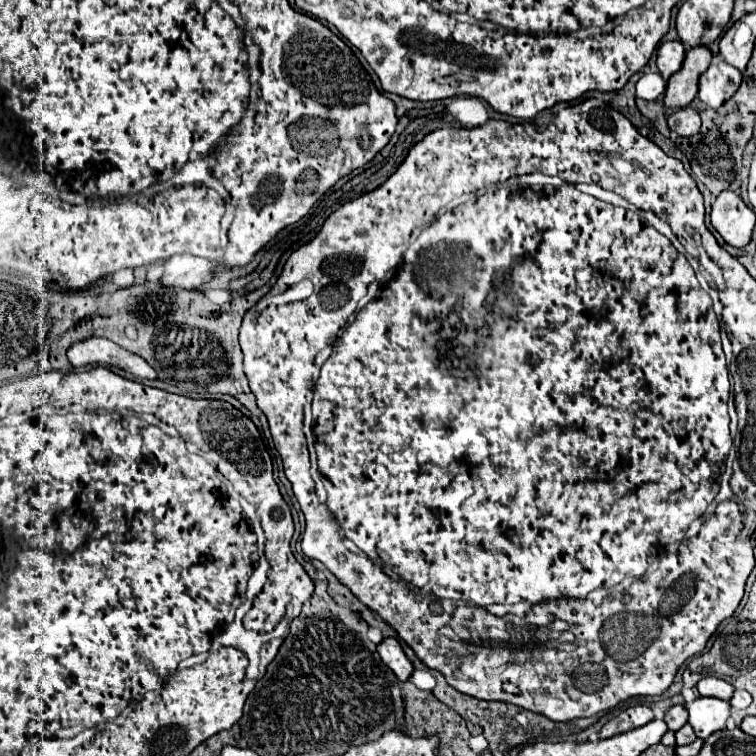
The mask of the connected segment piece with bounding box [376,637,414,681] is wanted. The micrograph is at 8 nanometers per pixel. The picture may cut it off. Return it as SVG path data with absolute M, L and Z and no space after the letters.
M386 637L386 639L382 639L382 643L376 649L378 649L382 661L396 673L396 677L400 681L408 681L408 677L414 671L414 667L408 661L408 657L404 655L400 643L394 637Z

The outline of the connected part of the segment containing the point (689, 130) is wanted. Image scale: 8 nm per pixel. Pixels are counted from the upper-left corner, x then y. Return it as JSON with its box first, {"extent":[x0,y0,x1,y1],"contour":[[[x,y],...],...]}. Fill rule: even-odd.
{"extent":[668,107,700,137],"contour":[[[684,107],[684,109],[672,111],[668,115],[668,127],[672,133],[676,133],[680,137],[692,137],[700,131],[700,117],[694,109]]]}

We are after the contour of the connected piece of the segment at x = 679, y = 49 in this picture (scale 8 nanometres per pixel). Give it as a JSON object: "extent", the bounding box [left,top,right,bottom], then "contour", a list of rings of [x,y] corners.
{"extent":[656,41,684,79],"contour":[[[666,41],[658,47],[658,59],[656,59],[656,65],[660,69],[660,75],[664,79],[670,79],[672,73],[676,73],[682,65],[682,59],[684,59],[684,45],[682,41]]]}

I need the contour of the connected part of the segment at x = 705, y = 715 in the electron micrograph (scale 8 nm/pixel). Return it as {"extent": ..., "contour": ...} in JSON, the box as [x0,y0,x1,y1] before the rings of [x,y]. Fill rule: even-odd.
{"extent":[686,697,732,739],"contour":[[[698,697],[692,703],[686,703],[688,723],[694,727],[700,739],[710,737],[716,731],[726,729],[726,721],[730,717],[732,705],[714,697]]]}

